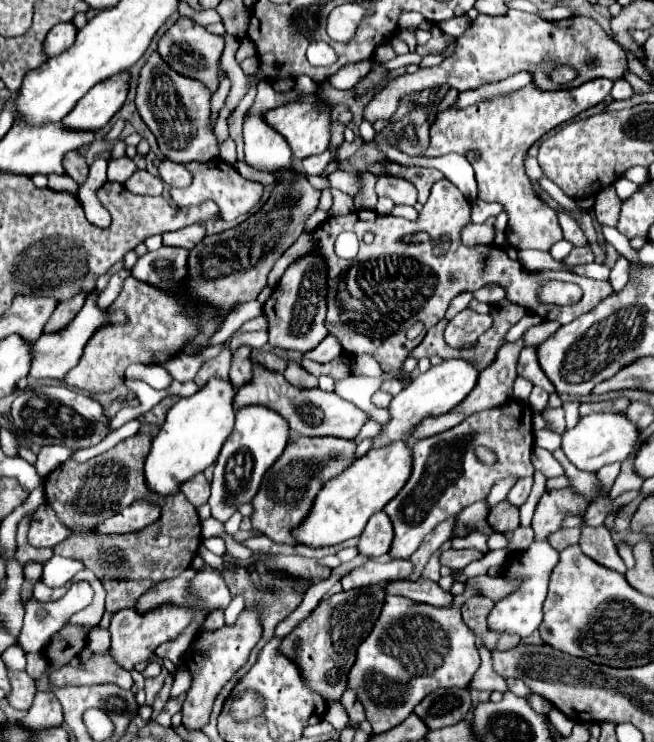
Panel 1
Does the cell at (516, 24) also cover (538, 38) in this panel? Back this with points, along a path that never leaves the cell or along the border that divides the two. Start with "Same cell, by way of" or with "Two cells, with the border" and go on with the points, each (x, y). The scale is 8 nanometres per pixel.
Same cell, by way of (527, 31)

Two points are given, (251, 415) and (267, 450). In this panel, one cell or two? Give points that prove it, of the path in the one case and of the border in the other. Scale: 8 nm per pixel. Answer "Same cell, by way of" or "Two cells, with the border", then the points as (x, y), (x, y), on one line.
Same cell, by way of (249, 437)

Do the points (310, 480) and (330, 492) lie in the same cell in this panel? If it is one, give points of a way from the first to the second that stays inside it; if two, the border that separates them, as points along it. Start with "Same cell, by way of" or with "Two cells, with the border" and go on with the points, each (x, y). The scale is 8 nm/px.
Two cells, with the border (291, 532), (308, 515), (320, 488), (328, 480), (340, 475), (340, 472), (351, 466), (356, 458)

